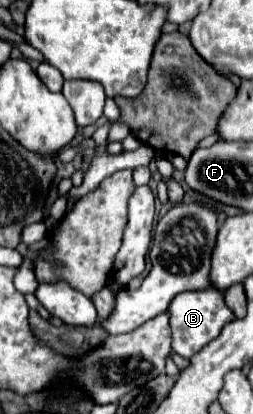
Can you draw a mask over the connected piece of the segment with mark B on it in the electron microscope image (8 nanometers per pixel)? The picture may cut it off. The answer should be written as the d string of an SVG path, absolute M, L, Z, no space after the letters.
M216 288L178 294L168 308L168 316L172 326L172 350L184 358L192 358L196 352L200 352L220 334L224 324L234 320L234 314L230 314L230 308L224 304L222 292Z

